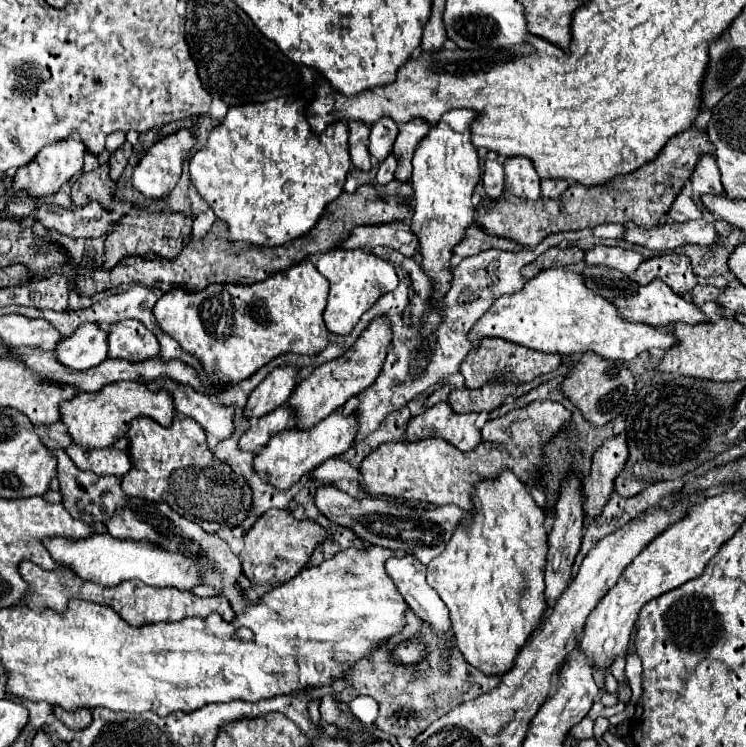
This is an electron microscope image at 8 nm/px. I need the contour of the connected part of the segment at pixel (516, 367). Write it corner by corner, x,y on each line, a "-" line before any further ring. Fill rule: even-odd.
483,339
479,349
469,353
465,357
465,361
461,363
461,373
465,377
465,387
475,390
470,391
471,399
469,399
469,391
467,391
467,399
459,397
463,393
463,389
461,391
453,391
455,401
457,401
455,407
457,409
467,409
467,411
473,409
476,413
482,411
489,413
500,407
507,395
511,395
516,391
517,385
515,383
533,381
533,379
537,379
543,373
555,371
559,365
561,365
561,355
557,355
557,353
545,355
545,353
535,351
535,349
525,349
521,345
513,345
513,343
505,341
505,339
-
510,381
513,381
513,383
-
489,391
491,391
491,395
489,395

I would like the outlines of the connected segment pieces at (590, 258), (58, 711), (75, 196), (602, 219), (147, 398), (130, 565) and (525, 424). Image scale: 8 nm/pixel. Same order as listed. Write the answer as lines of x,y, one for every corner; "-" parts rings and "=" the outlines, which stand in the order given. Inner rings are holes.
593,247
585,253
585,263
587,265
609,265
621,273
633,275
637,271
637,267
643,263
643,255
637,251
629,251
629,249
621,249
621,247
=
55,707
53,711
55,711
55,717
57,717
59,721
63,721
63,723
65,723
69,729
73,729
73,731
81,731
81,729
85,729
87,725
91,725
91,721
93,721
93,715
91,715
89,709
63,711
61,707
=
103,163
91,173
81,173
79,179
73,181
71,189
71,199
77,207
89,201
99,201
101,205
109,207
111,195
115,193
115,181
109,175
109,165
=
691,127
671,137
671,141
659,151
659,155
653,161
645,163
633,173
627,173
623,177
613,177
605,185
585,187
581,183
573,183
557,199
541,197
537,201
527,201
527,199
515,201
515,199
501,197
497,201
489,201
483,205
483,213
477,213
475,217
475,223
479,227
473,223
465,231
465,237
453,247
453,253
465,259
485,249
519,251
521,245
535,247
549,233
577,231
577,229
595,227
601,223
623,223
623,225
633,223
637,227
655,227
659,219
671,209
671,203
677,197
679,189
691,177
697,159
705,153
713,153
713,145
709,143
705,133
699,133
695,127
-
499,237
505,237
505,239
499,239
=
119,381
103,387
95,393
79,391
71,401
63,401
61,405
63,423
69,429
69,435
75,443
85,447
111,447
117,439
125,437
129,425
135,417
151,417
161,425
171,425
175,417
173,397
169,393
153,393
145,383
139,381
=
95,533
89,539
73,541
73,539
49,539
43,541
43,545
49,549
51,557
67,567
71,567
79,577
85,577
87,581
95,581
99,585
119,585
121,581
129,579
139,579
145,585
155,585
155,587
177,587
177,589
191,589
199,585
199,575
197,567
193,561
181,557
179,553
165,551
161,547
155,547
151,543
137,543
131,539
119,541
113,539
111,535
99,535
=
543,399
533,401
521,409
513,409
501,419
509,419
501,425
501,431
517,431
509,435
509,439
501,443
481,441
477,449
469,453
461,453
457,447
449,445
445,439
423,439
423,441
397,441
397,443
385,443
377,447
377,453
369,453
371,457
365,457
361,463
361,489
367,495
389,495
405,501
421,501
429,505
457,505
463,511
471,511
471,493
473,483
497,477
501,469
513,469
513,473
523,481
535,481
537,471
543,467
541,461
541,445
555,435
567,421
571,413
555,401

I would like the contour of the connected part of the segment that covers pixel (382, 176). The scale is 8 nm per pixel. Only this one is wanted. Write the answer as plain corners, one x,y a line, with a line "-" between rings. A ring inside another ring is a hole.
391,153
383,163
381,163
381,167
379,167
379,171
377,171
377,181
379,183
389,183
389,181
393,181
393,177
395,177
395,167
397,167
397,157

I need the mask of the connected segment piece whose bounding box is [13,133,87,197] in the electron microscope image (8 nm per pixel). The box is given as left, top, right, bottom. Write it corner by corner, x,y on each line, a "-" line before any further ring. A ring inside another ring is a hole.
71,133
67,139
53,141
53,145
45,145
45,149
41,149
37,153
37,157
33,157
35,161
29,161
29,165
23,165
21,169
17,169
13,189
15,191
25,189
33,197
45,197
45,195
51,195
55,191
59,191
59,187
63,183
67,183
69,179
79,175
79,171
83,169
85,151
87,149
85,149
81,137
77,137
77,133

